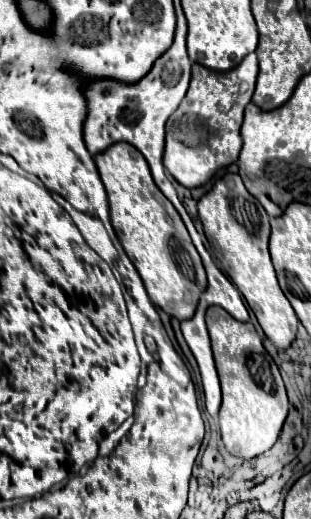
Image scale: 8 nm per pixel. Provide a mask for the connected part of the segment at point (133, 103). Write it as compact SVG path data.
M179 25L179 29L175 31L173 45L153 63L153 69L137 83L121 83L115 79L87 79L87 83L83 85L83 95L87 101L87 117L83 123L83 137L85 137L87 151L91 155L105 151L109 145L119 143L119 141L127 141L143 153L143 157L147 159L147 163L151 167L151 175L153 175L157 187L173 203L173 207L179 211L179 215L181 215L181 219L183 219L183 223L193 239L193 245L197 247L197 251L203 259L203 267L207 271L207 277L211 277L211 281L217 281L217 293L223 293L223 307L239 307L239 321L249 321L249 313L247 313L247 307L243 303L239 289L213 263L209 251L203 245L201 235L197 233L191 217L187 215L185 207L181 205L181 201L175 193L175 187L167 179L165 167L161 163L163 145L165 145L165 121L169 119L169 115L177 109L177 105L185 97L185 91L189 87L189 79L191 79L191 59L189 59L187 49L185 49L185 25L183 27Z

